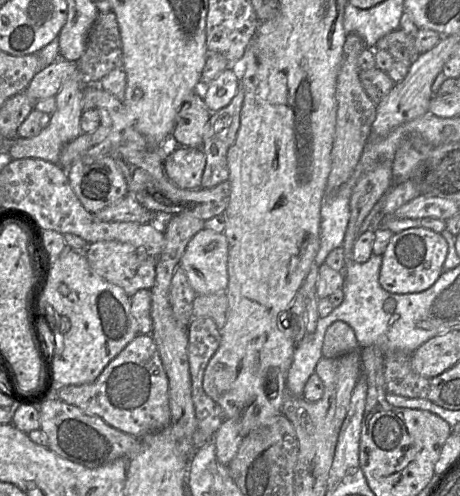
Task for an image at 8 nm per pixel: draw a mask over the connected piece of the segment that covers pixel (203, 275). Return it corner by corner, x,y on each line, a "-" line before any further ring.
202,229
186,246
179,267
185,272
188,282
196,295
226,293
228,285
228,241
224,233

